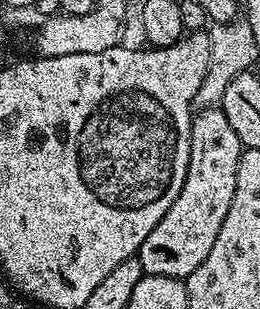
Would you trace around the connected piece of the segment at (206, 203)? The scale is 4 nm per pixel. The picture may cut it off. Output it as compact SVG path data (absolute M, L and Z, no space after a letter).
M220 106L201 107L194 114L187 177L183 189L179 189L179 197L175 197L175 205L163 213L163 221L143 241L139 258L144 274L184 281L207 261L207 253L211 253L211 245L219 237L227 209L231 209L231 197L235 197L235 173L242 150L239 133L231 129L231 121L227 121Z

